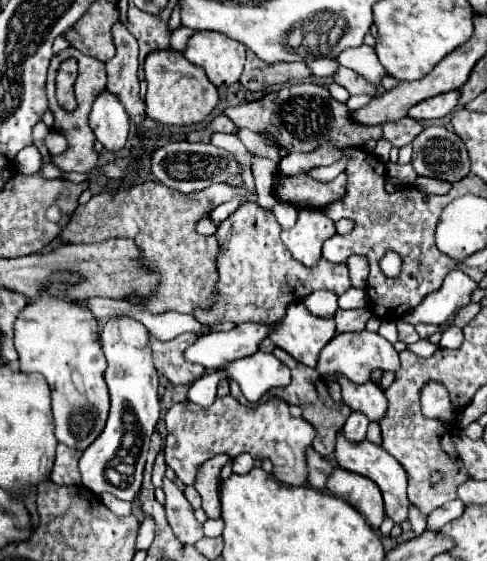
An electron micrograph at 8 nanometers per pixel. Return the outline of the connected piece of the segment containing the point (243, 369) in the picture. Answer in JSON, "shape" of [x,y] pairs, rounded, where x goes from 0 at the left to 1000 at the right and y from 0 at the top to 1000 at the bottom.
{"shape":[[[542,626],[468,647],[456,665],[464,665],[468,676],[480,676],[493,686],[501,708],[517,718],[526,718],[546,697],[583,690],[595,679],[591,654],[583,654],[579,643],[559,629]]]}

